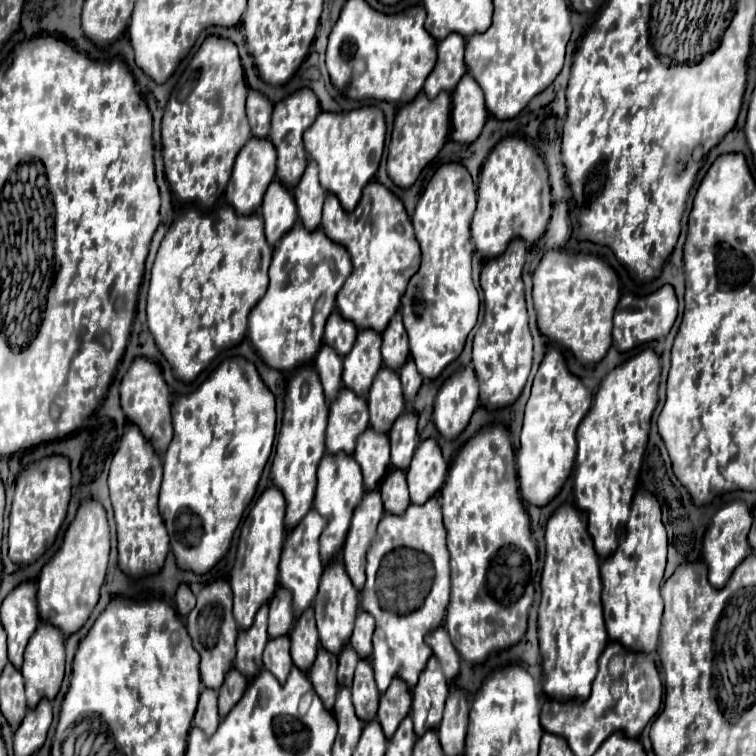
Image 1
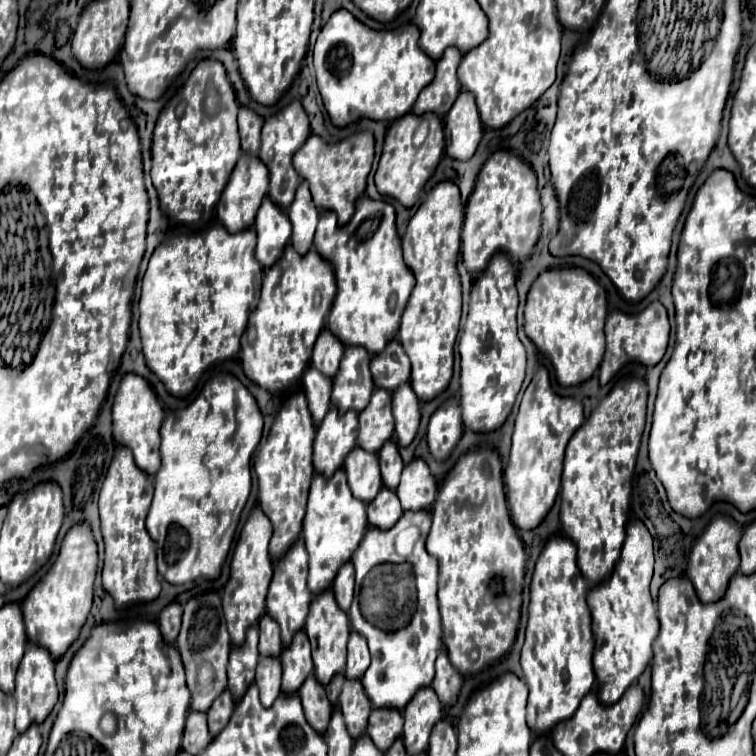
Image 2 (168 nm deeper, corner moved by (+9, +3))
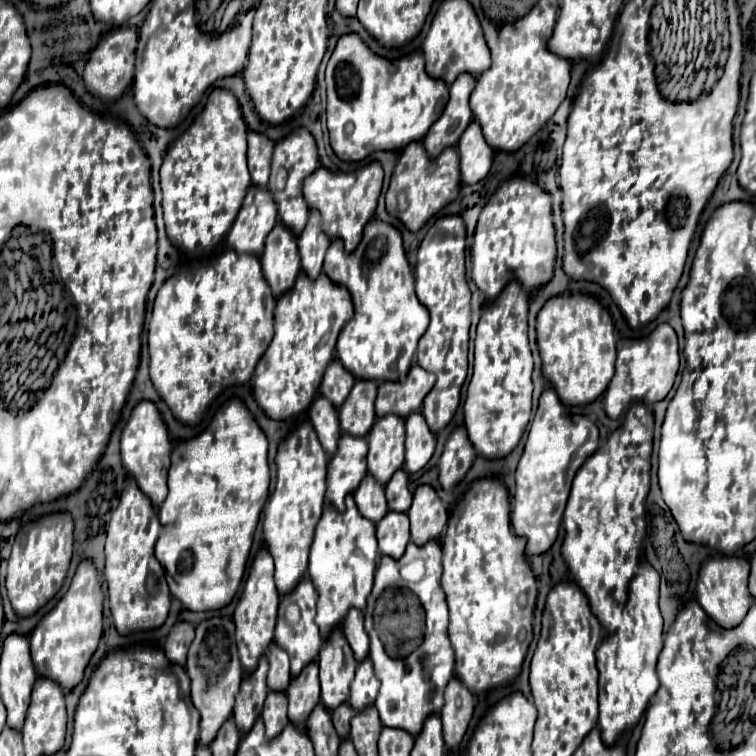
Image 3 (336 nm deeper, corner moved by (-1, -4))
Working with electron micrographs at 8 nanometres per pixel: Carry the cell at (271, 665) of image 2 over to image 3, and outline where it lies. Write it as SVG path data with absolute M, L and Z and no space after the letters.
M268 692L266 702L264 702L264 710L262 710L268 738L278 736L278 732L282 732L282 728L288 724L286 704L288 704L286 692Z

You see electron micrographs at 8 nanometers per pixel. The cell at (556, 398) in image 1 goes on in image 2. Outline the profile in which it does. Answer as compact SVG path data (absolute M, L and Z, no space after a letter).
M540 367L524 391L520 411L516 417L516 425L514 425L510 461L504 471L510 517L512 517L512 523L520 531L536 529L544 521L548 511L552 509L558 489L560 489L564 449L572 433L582 423L584 423L582 403L570 397L566 399L558 397L550 387L548 371Z

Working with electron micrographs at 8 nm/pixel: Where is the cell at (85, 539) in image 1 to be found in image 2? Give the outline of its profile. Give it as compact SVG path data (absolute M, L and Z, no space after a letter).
M86 523L74 525L66 533L58 559L48 571L48 575L28 593L28 597L20 605L28 641L48 649L48 653L52 653L52 659L56 661L78 639L80 629L86 623L94 599L96 563L98 563L98 553L90 527Z

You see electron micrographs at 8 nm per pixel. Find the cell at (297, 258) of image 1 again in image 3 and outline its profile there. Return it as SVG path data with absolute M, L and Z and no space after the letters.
M300 272L294 286L278 296L274 310L274 338L258 360L252 376L254 398L270 418L288 420L308 410L318 394L324 368L334 356L338 332L352 314L350 292L344 286L334 284L324 272L314 280Z

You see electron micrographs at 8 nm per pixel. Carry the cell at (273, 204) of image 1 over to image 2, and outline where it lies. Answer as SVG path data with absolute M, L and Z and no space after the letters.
M266 197L256 215L254 229L258 235L256 259L264 269L268 269L282 257L284 247L290 243L290 219L282 209L276 209L276 205L272 205L272 201Z

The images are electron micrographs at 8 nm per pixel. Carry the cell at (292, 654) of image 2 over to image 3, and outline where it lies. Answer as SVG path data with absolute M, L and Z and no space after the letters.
M316 662L306 664L302 668L302 672L290 680L286 694L288 694L288 700L290 700L290 704L288 704L290 722L296 724L296 726L304 726L306 716L320 702L318 664Z

